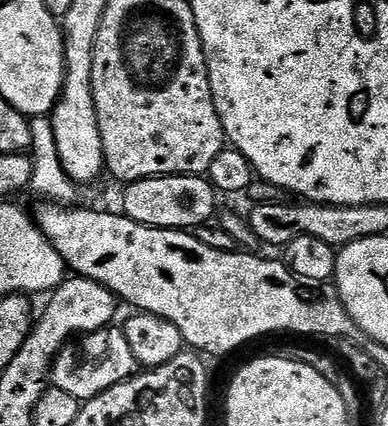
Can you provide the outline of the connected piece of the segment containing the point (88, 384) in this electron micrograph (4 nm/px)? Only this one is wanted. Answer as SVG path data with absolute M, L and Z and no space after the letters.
M123 329L94 330L91 334L83 335L81 342L84 343L76 358L71 354L71 349L65 348L52 364L51 385L62 388L62 392L70 392L70 396L87 400L114 388L114 384L124 382L137 373L138 363L134 352L130 352L130 344L126 341Z

